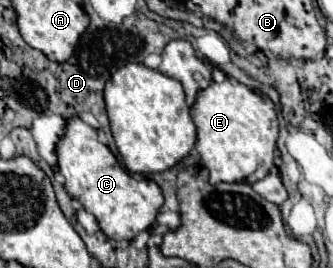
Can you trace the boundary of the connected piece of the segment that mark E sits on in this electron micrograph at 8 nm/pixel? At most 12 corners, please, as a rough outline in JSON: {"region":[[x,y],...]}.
{"region":[[228,77],[198,91],[194,149],[210,183],[274,165],[270,97]]}

